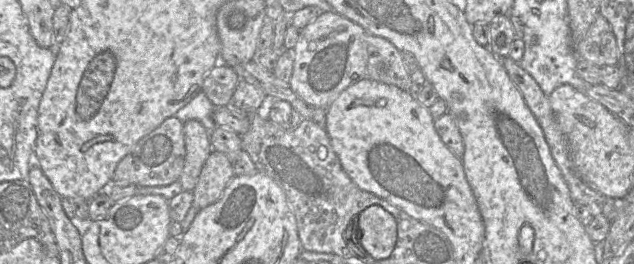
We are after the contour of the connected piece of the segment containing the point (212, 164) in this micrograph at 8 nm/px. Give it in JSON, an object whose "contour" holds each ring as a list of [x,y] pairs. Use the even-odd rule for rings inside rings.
{"contour":[[[212,150],[192,191],[194,196],[192,206],[203,209],[218,201],[234,176],[232,160],[225,154]]]}

